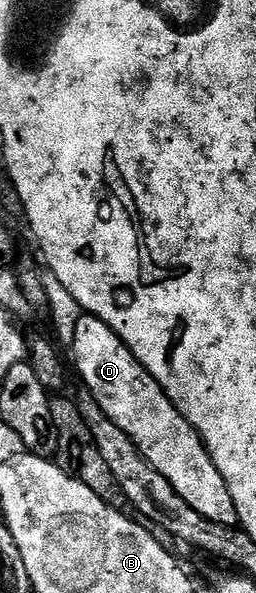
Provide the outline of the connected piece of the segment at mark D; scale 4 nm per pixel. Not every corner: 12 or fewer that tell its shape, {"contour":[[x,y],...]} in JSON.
{"contour":[[103,320],[71,349],[103,412],[195,512],[238,525],[201,435]]}

